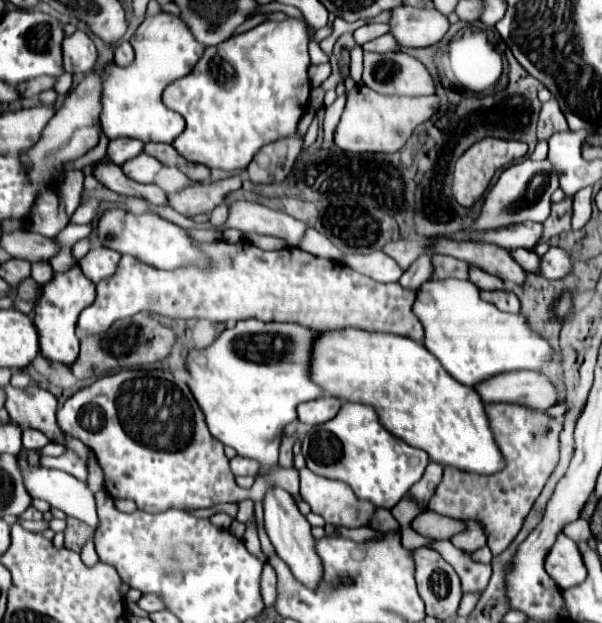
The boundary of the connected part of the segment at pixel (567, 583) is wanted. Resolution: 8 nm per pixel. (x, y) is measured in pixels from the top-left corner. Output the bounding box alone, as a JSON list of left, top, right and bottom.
[546,534,586,590]

